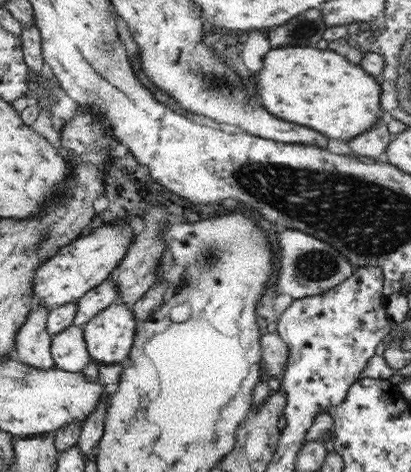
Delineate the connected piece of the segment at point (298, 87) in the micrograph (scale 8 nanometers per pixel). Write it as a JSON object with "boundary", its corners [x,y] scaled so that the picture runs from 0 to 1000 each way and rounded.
{"boundary":[[[681,100],[642,125],[642,150],[628,155],[628,201],[652,235],[706,261],[764,269],[803,294],[847,299],[905,273],[929,248],[925,176],[888,144],[856,138],[810,106],[764,100]]]}

